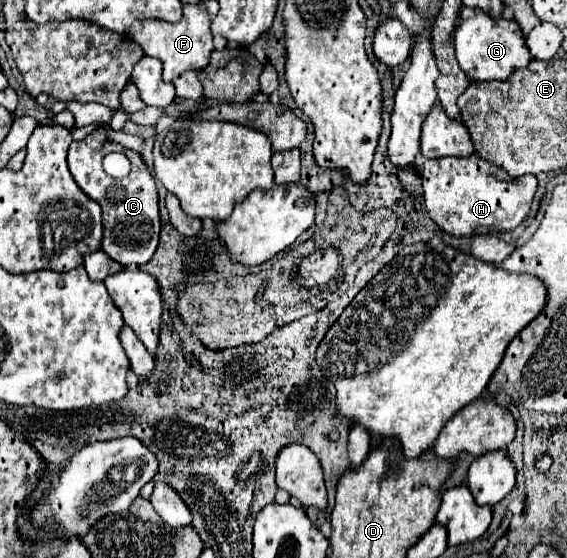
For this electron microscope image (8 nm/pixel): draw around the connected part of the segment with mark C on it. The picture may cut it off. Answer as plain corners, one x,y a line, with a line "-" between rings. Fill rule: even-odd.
96,128
92,134
88,134
84,140
76,140
70,144
68,150
68,166
76,180
76,184
82,188
86,196
90,196
94,202
102,206
102,224
104,224
104,240
102,250
122,266
142,266
146,264
156,246
158,246
158,232
160,232
160,216
158,216
158,194
156,194
156,182
148,172
148,166
136,154
134,150
128,150
120,144
106,142
106,132
102,128
-
110,152
122,152
130,164
132,170
126,178
116,180
108,176
102,168
102,158

